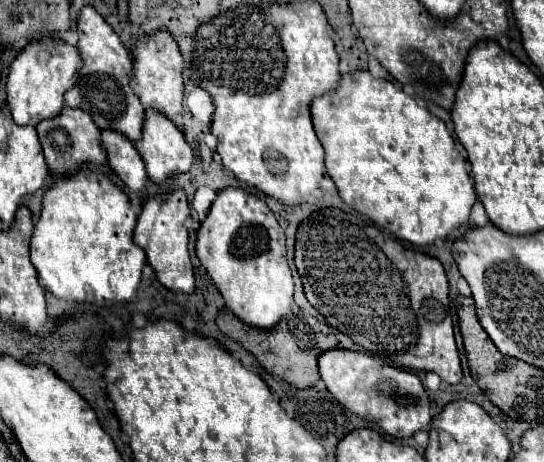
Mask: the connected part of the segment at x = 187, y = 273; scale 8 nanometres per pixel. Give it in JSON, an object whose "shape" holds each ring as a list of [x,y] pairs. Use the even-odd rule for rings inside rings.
{"shape":[[[177,187],[171,193],[149,197],[143,203],[143,209],[139,213],[133,241],[145,249],[147,259],[149,259],[151,267],[155,269],[157,279],[167,289],[193,293],[195,291],[195,277],[193,277],[193,265],[191,265],[189,251],[187,251],[189,235],[183,225],[187,217],[189,217],[189,205],[187,205],[187,197],[185,197],[183,189]]]}

